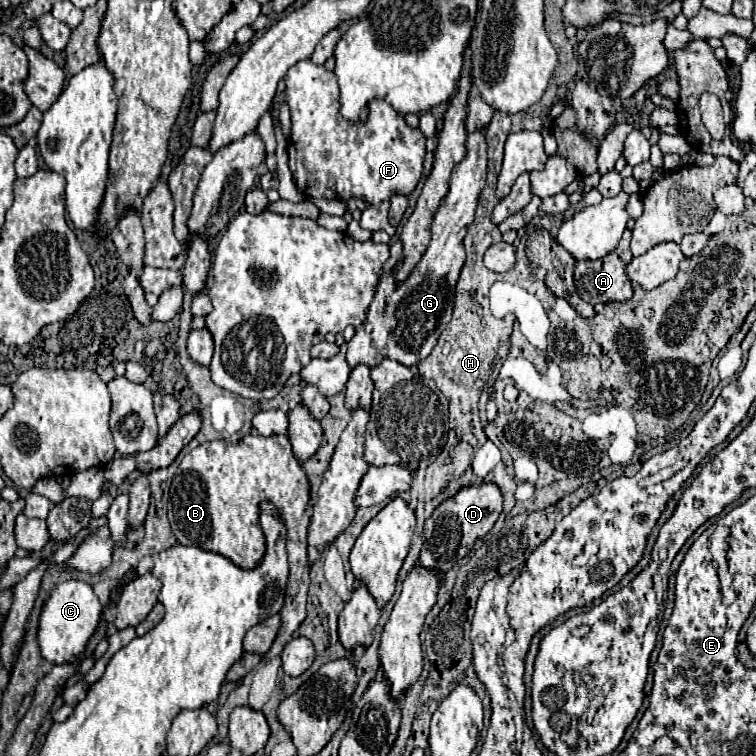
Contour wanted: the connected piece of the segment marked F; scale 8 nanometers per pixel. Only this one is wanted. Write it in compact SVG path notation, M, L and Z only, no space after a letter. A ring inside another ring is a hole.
M312 60L298 62L284 76L286 102L292 114L292 130L288 140L288 166L298 190L306 198L318 200L342 200L362 198L368 206L378 206L392 196L410 196L422 178L422 164L426 154L426 136L420 128L410 128L400 112L396 112L384 100L368 102L366 122L350 122L340 114L340 92L334 72L324 66L316 66Z

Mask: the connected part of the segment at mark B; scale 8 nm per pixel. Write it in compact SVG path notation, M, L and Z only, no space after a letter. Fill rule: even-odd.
M248 434L238 444L228 444L224 440L204 442L182 458L178 470L180 474L170 486L168 504L168 520L176 540L184 546L198 546L222 554L244 570L256 568L266 552L266 538L260 526L260 504L270 502L276 506L276 516L282 518L288 530L286 552L290 564L286 600L280 614L282 628L266 654L268 658L278 656L306 618L310 586L310 564L306 554L306 532L310 526L306 508L310 500L310 482L292 454L288 436L276 434L264 438L260 434Z

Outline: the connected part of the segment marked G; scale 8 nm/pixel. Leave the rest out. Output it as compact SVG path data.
M474 130L466 138L466 156L452 170L450 192L440 204L436 218L430 226L430 246L424 252L422 260L416 264L414 272L402 282L394 282L394 272L388 272L378 286L378 292L368 308L368 318L362 326L356 328L354 338L348 342L346 364L354 368L356 364L376 366L384 358L392 358L404 366L420 364L436 346L438 336L442 334L448 318L452 316L452 294L456 280L464 266L464 246L462 240L466 230L474 222L474 210L478 206L480 192L486 186L488 172L488 146L486 132Z

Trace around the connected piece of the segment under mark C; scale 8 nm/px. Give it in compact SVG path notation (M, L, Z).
M66 580L52 588L38 618L38 646L42 656L52 664L64 664L78 658L88 638L94 634L102 616L102 604L92 586L82 580Z

